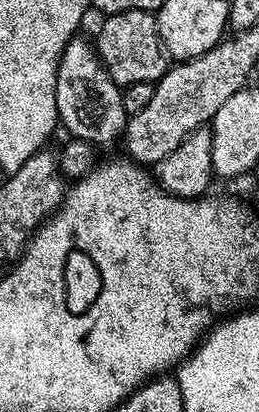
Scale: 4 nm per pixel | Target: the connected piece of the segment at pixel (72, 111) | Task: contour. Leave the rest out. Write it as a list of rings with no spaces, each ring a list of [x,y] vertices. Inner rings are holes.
[[[82,35],[74,36],[68,47],[64,47],[64,55],[58,64],[56,75],[56,107],[61,128],[66,128],[70,137],[79,137],[95,147],[101,147],[123,136],[128,114],[122,106],[122,89],[108,75],[102,60],[98,58],[95,46],[91,42],[89,45]]]

